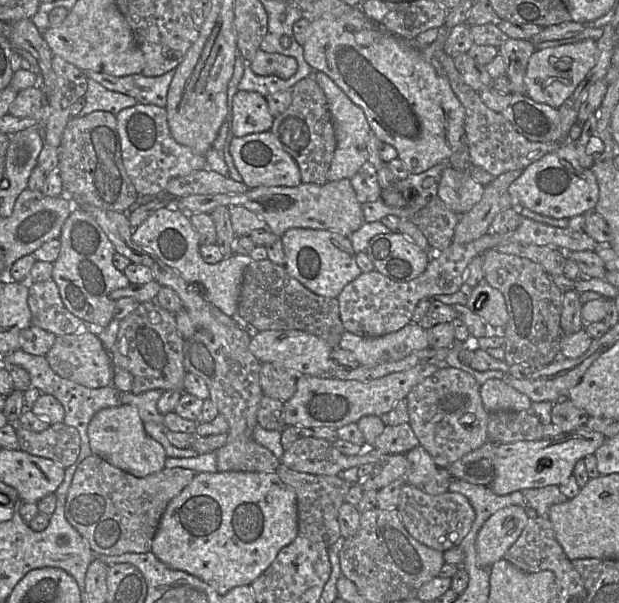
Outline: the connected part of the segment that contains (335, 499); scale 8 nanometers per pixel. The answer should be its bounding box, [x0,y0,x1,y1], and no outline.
[276,464,353,547]

